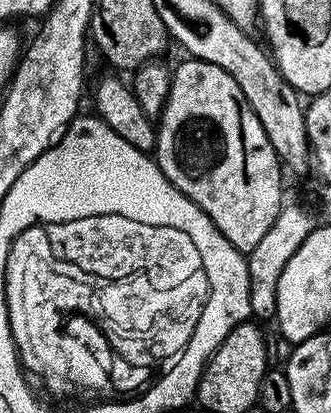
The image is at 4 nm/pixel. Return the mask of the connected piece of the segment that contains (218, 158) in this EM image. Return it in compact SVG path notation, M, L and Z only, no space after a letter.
M190 57L184 60L171 73L171 96L157 119L153 158L167 180L181 189L181 193L188 195L237 250L248 253L260 244L261 237L268 233L285 206L285 171L273 145L269 145L269 137L265 137L265 129L261 129L261 121L257 121L257 113L249 109L249 101L245 101L241 85L237 85L225 69L209 61Z

